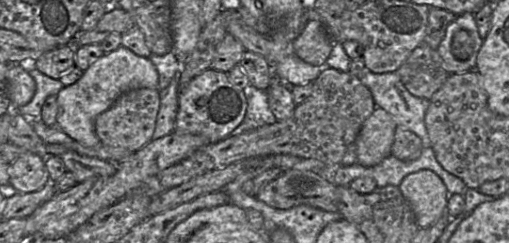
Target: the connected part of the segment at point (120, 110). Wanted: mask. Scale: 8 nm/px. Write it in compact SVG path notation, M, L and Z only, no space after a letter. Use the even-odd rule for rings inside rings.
M138 88L128 90L120 95L108 110L95 118L95 133L103 145L121 147L136 152L153 140L152 136L159 108L159 89Z

